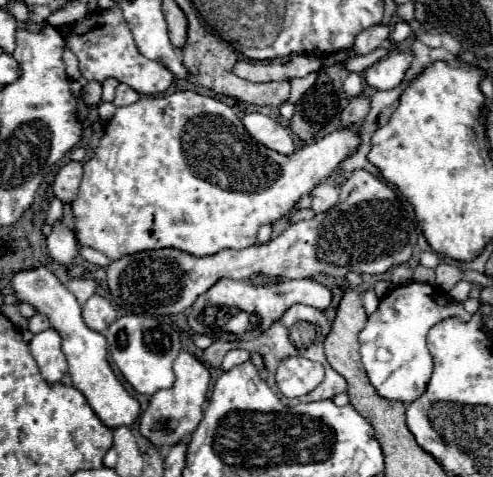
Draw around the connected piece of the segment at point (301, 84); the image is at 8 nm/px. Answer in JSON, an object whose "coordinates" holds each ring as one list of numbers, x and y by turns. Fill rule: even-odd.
{"coordinates":[[309,74,309,76,305,76,305,78,297,78,297,80,293,80,291,82,291,94,289,94,289,98,287,98,287,102,297,102,297,98,299,96,303,96,311,86,313,86,313,80,317,78,317,74]]}

